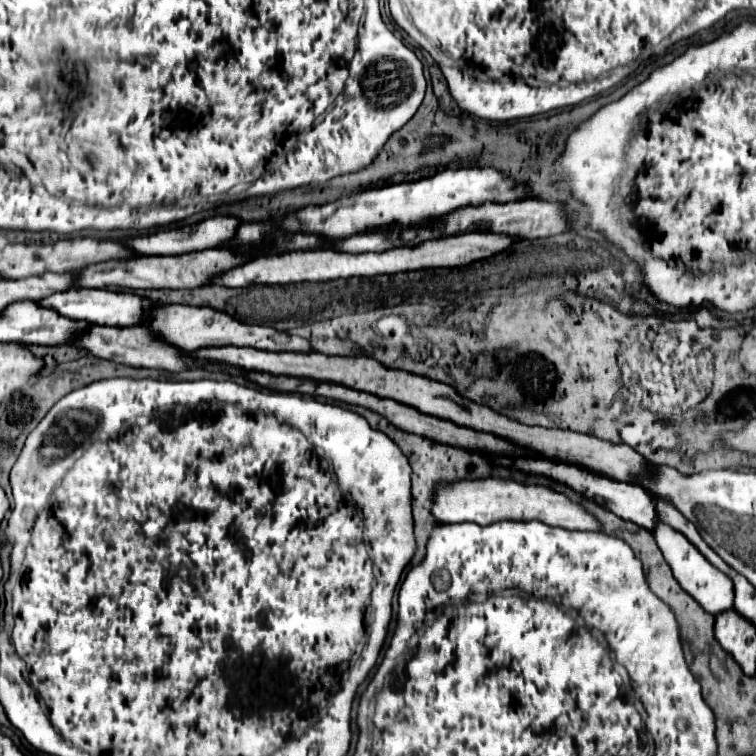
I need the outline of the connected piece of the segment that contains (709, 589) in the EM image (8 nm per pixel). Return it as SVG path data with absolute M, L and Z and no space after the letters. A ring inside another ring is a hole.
M660 523L656 529L654 529L654 537L656 537L656 543L664 555L664 559L668 561L668 565L672 567L672 573L676 577L676 581L684 587L684 591L688 595L692 595L708 613L716 615L716 613L722 613L726 609L732 609L732 601L734 601L734 589L732 589L732 581L720 573L716 567L712 567L706 557L676 529L672 529L670 525L664 525Z

